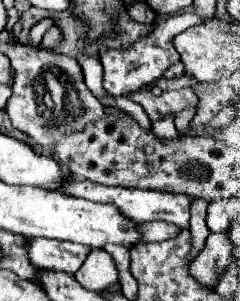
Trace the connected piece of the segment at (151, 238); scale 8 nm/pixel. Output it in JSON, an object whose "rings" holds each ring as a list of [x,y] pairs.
{"rings":[[[145,222],[139,228],[143,228],[143,242],[163,242],[179,234],[177,226],[165,222]]]}

